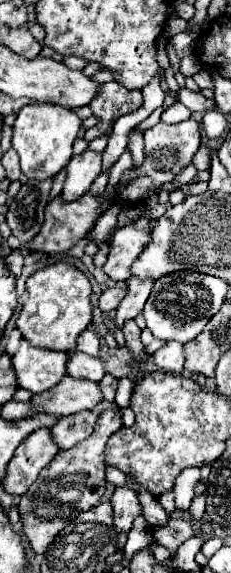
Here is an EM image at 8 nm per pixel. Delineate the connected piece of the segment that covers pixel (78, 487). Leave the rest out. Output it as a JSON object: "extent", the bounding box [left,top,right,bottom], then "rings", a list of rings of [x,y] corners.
{"extent":[19,410,123,554],"rings":[[[107,410],[101,414],[95,432],[83,440],[81,444],[61,450],[49,468],[41,472],[41,476],[33,482],[33,488],[21,496],[19,502],[19,514],[23,522],[23,534],[27,536],[31,548],[37,554],[43,554],[53,538],[69,524],[69,520],[93,506],[97,506],[107,490],[107,480],[105,480],[105,444],[111,438],[113,432],[117,432],[123,426],[121,422],[121,412]]]}

